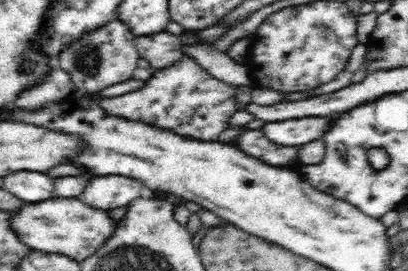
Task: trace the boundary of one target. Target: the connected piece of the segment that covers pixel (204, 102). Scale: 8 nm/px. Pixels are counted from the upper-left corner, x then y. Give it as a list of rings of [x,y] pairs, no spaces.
[[[184,55],[171,66],[155,69],[143,87],[113,97],[99,99],[105,113],[127,117],[131,121],[141,121],[157,128],[171,129],[181,137],[205,142],[217,142],[220,133],[231,127],[229,120],[238,111],[235,100],[236,87],[215,79],[190,55]]]

